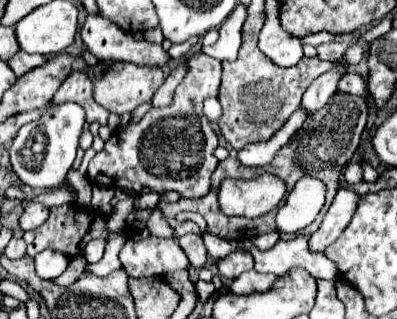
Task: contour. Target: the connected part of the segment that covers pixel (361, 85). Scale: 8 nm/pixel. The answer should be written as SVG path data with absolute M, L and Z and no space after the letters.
M345 73L345 78L339 82L339 92L349 92L349 94L359 94L367 96L367 82L359 74Z

